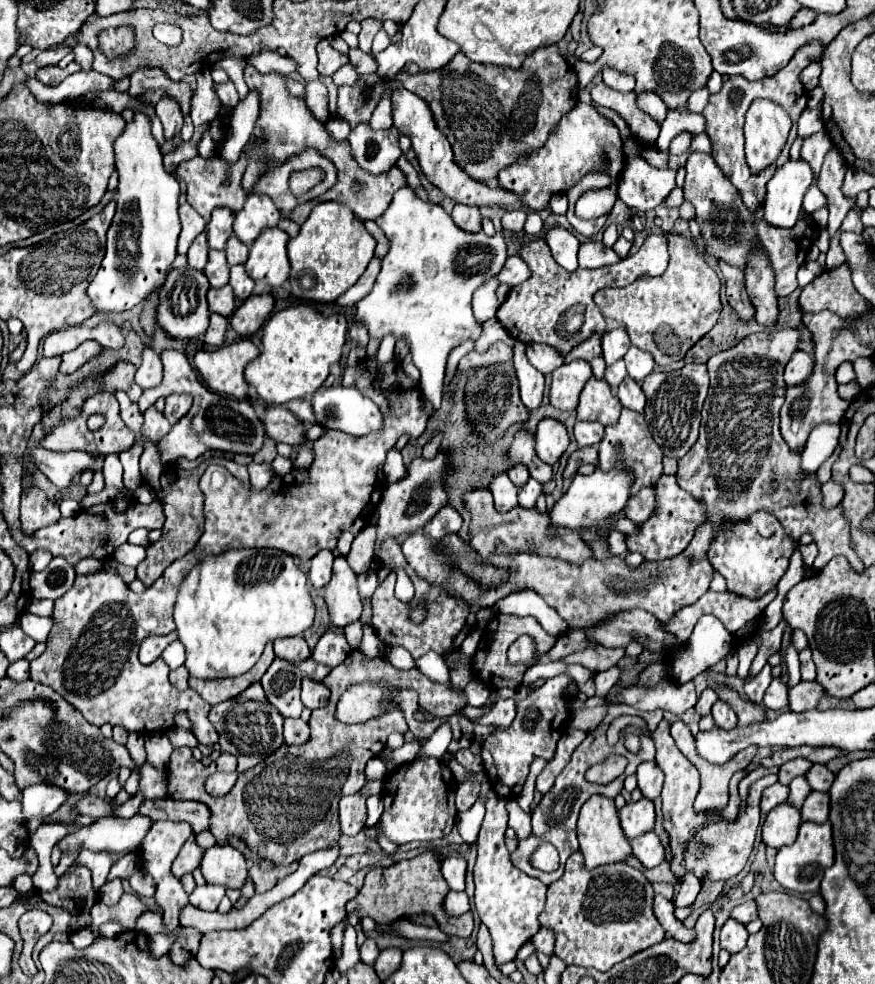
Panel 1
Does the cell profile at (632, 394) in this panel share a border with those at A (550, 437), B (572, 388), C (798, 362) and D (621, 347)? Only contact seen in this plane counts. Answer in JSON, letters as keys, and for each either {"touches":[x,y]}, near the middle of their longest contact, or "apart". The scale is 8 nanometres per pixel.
{"A":"apart","B":"apart","C":"apart","D":"apart"}

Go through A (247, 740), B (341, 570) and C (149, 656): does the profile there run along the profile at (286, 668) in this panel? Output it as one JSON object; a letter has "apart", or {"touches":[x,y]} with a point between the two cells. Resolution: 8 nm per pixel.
{"A":{"touches":[270,701]},"B":"apart","C":"apart"}

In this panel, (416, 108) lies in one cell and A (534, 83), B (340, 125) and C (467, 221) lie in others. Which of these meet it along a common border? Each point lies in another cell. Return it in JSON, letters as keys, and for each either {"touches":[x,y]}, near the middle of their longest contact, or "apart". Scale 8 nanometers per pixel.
{"A":{"touches":[444,136]},"B":"apart","C":{"touches":[467,204]}}

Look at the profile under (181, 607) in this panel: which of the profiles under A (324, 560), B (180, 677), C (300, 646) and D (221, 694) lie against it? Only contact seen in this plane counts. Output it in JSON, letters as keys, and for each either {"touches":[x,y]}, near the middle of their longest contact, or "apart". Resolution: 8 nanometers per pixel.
{"A":{"touches":[307,579]},"B":{"touches":[187,670]},"C":{"touches":[287,636]},"D":{"touches":[234,676]}}

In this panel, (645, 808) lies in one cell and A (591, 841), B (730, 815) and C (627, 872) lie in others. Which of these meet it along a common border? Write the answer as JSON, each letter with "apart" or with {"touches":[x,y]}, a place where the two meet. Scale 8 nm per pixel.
{"A":{"touches":[620,826]},"B":"apart","C":"apart"}

